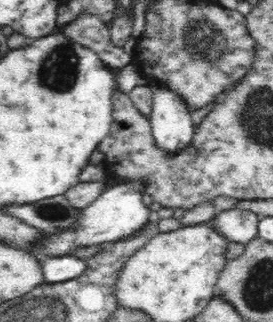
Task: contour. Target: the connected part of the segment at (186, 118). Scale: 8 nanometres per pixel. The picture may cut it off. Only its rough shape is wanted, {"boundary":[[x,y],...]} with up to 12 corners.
{"boundary":[[150,85],[155,147],[167,155],[192,142],[191,113],[175,93]]}

